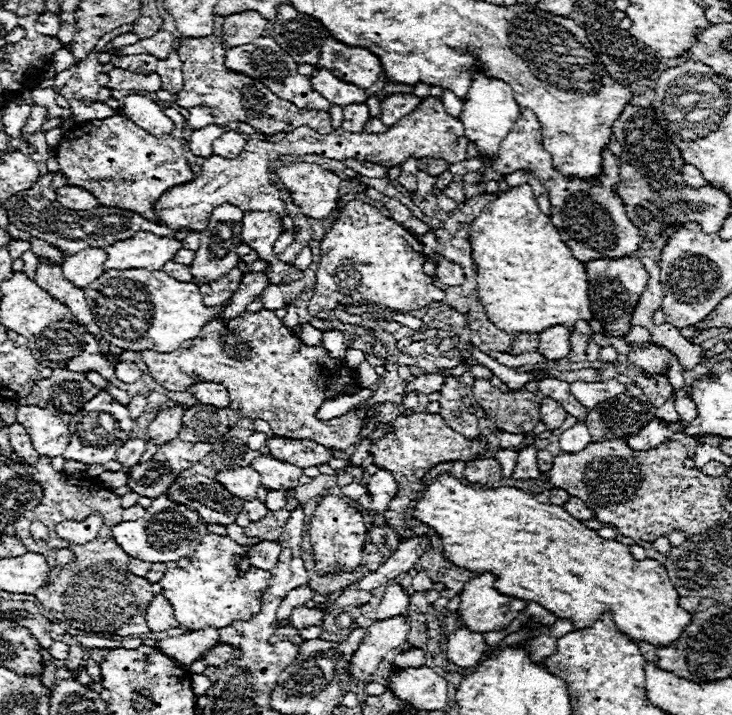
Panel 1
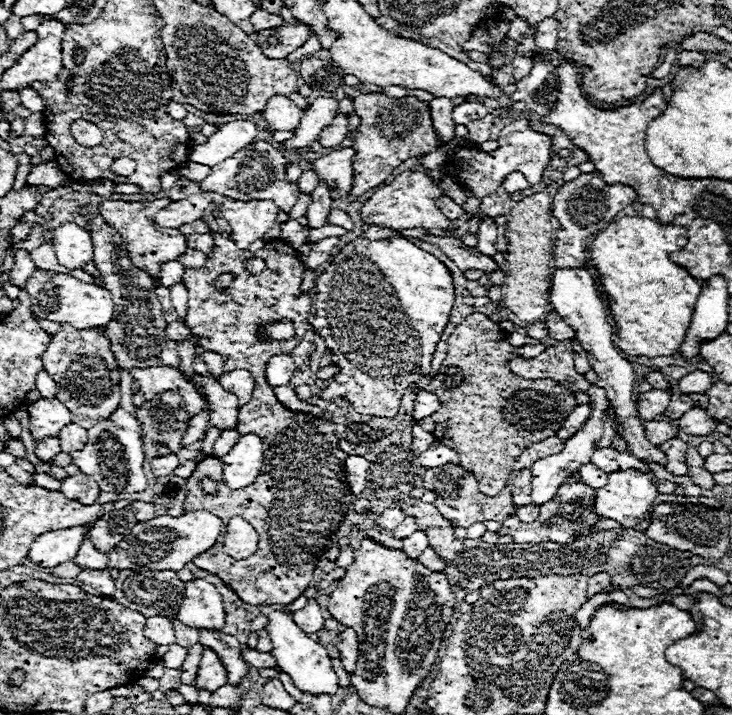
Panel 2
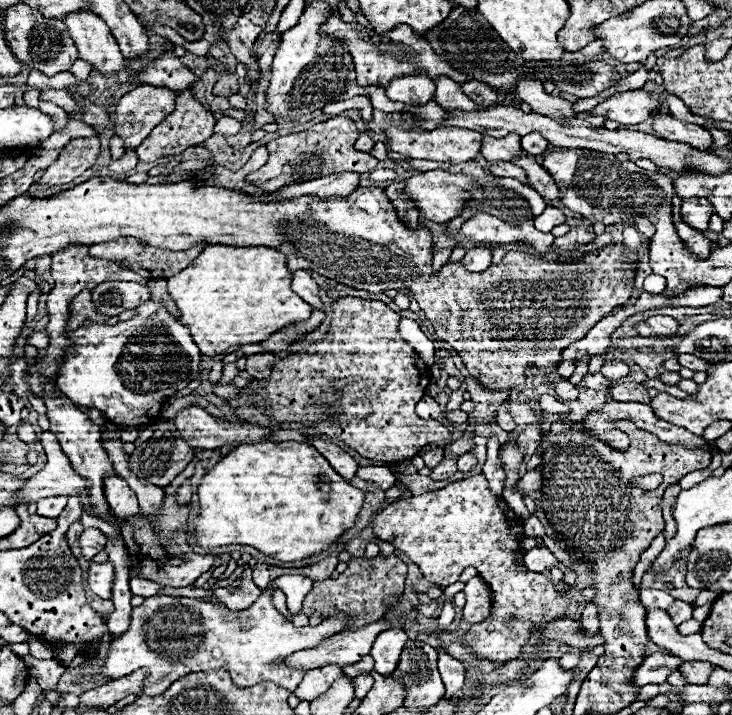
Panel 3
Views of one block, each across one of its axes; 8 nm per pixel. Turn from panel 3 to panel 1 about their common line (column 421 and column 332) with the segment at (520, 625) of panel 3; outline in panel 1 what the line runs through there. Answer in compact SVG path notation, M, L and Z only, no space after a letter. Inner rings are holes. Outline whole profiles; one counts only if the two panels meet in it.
M328 494L320 500L310 520L308 536L314 548L316 572L324 574L328 570L340 570L340 568L354 570L360 566L362 548L366 544L366 524L364 524L364 518L356 512L356 508L346 504L342 498Z

